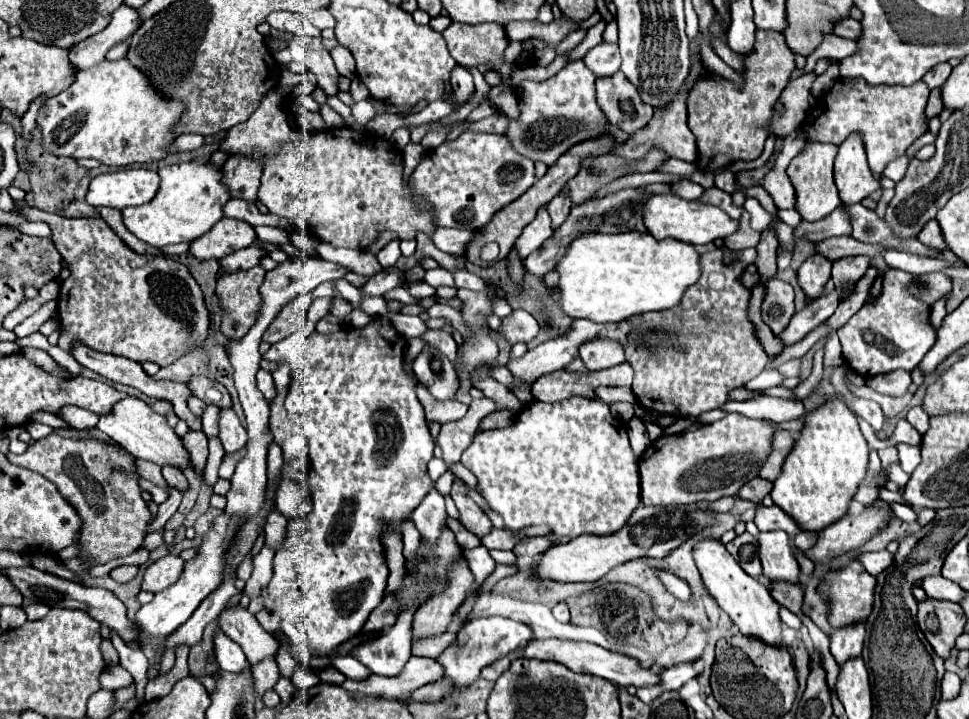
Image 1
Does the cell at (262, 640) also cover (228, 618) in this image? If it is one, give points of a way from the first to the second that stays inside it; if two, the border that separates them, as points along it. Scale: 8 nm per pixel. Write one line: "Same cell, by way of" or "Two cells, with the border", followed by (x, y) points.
Same cell, by way of (246, 622)

